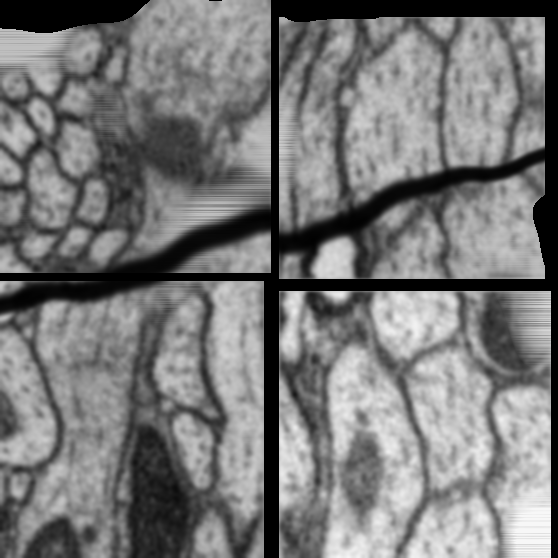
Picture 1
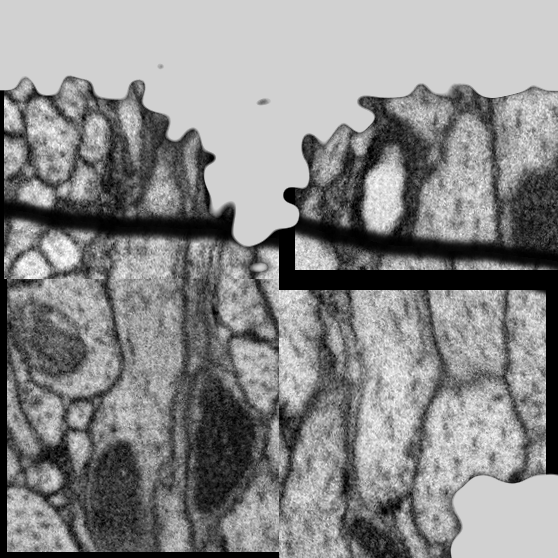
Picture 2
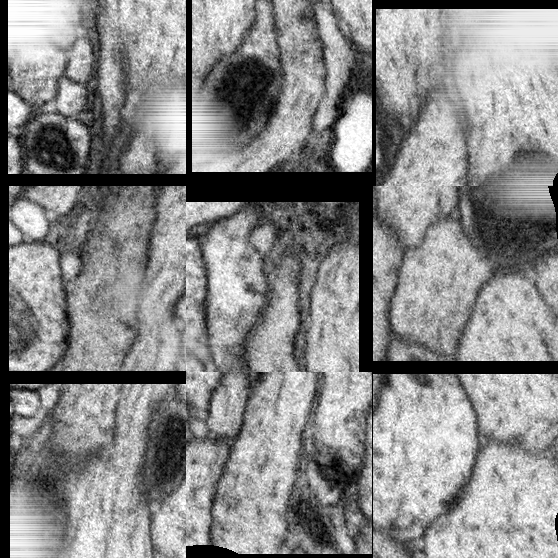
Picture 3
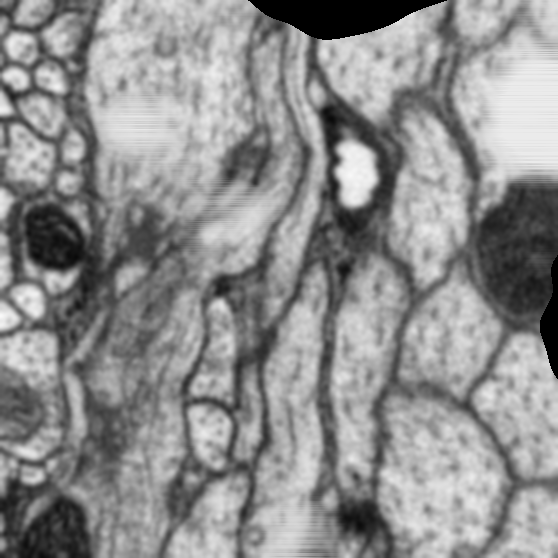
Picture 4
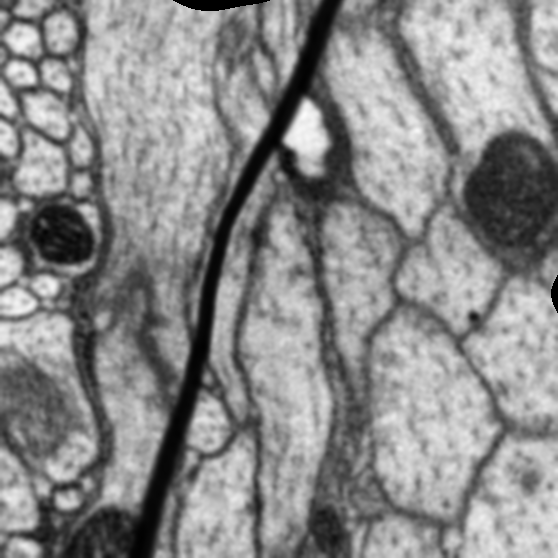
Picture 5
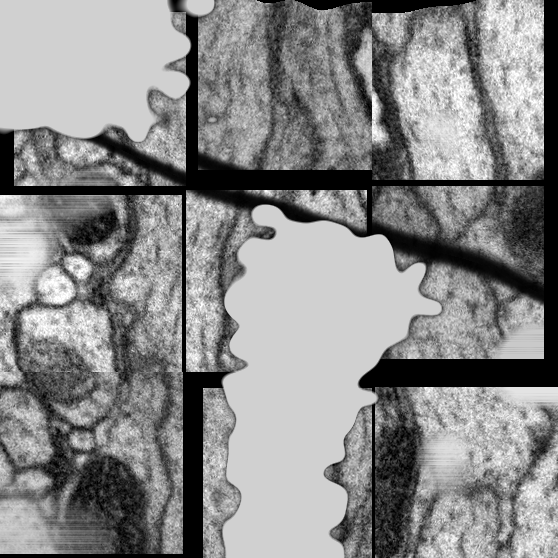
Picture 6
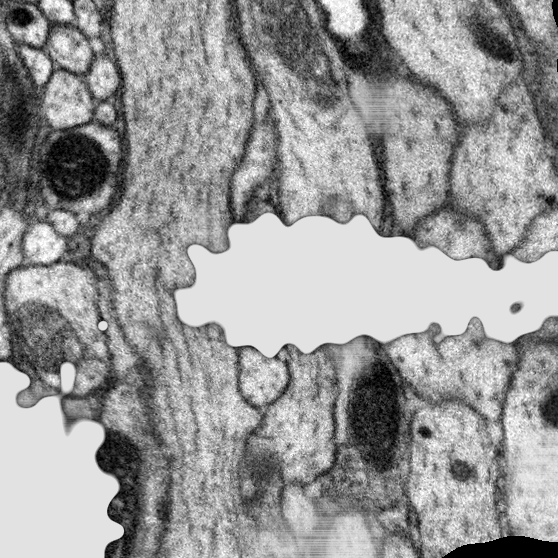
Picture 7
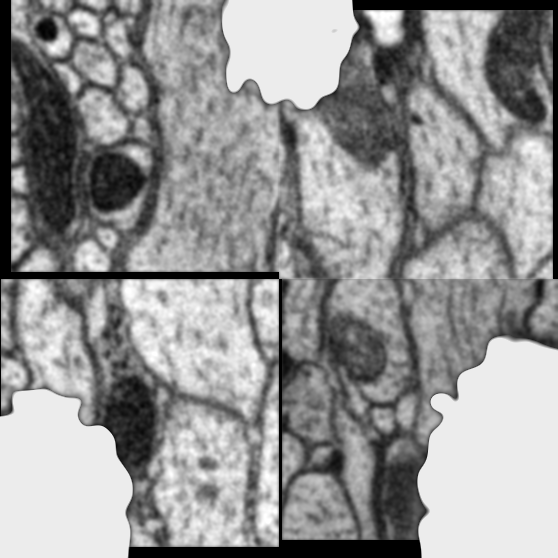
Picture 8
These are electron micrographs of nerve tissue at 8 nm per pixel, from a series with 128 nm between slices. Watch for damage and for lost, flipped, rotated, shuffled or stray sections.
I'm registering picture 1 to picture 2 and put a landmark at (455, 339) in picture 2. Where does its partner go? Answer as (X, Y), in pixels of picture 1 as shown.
(438, 430)

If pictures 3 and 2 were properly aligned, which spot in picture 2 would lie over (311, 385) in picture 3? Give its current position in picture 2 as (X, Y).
(357, 380)

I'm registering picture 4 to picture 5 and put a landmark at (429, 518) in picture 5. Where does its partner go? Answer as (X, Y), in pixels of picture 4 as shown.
(438, 542)

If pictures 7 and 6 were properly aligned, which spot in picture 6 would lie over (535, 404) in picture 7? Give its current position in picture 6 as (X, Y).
(555, 466)

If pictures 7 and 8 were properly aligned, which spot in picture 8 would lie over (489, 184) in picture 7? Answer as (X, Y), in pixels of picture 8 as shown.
(506, 229)

